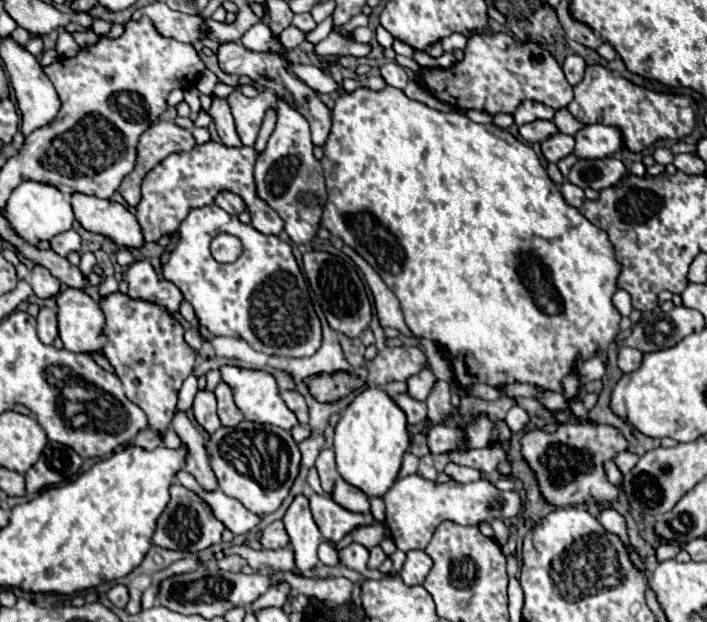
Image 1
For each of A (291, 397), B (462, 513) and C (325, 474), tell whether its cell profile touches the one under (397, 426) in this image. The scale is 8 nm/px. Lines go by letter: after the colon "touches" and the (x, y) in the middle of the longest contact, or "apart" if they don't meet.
A: apart
B: touches (391, 488)
C: touches (335, 462)

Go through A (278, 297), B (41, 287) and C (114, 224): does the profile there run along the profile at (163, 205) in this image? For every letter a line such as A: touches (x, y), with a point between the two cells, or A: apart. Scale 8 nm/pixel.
A: touches (192, 210)
B: apart
C: touches (140, 227)

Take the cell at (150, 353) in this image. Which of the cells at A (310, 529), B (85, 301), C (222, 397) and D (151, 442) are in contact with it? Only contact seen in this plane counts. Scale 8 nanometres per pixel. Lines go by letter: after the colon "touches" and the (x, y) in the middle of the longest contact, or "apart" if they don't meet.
A: apart
B: touches (104, 325)
C: apart
D: touches (154, 430)

